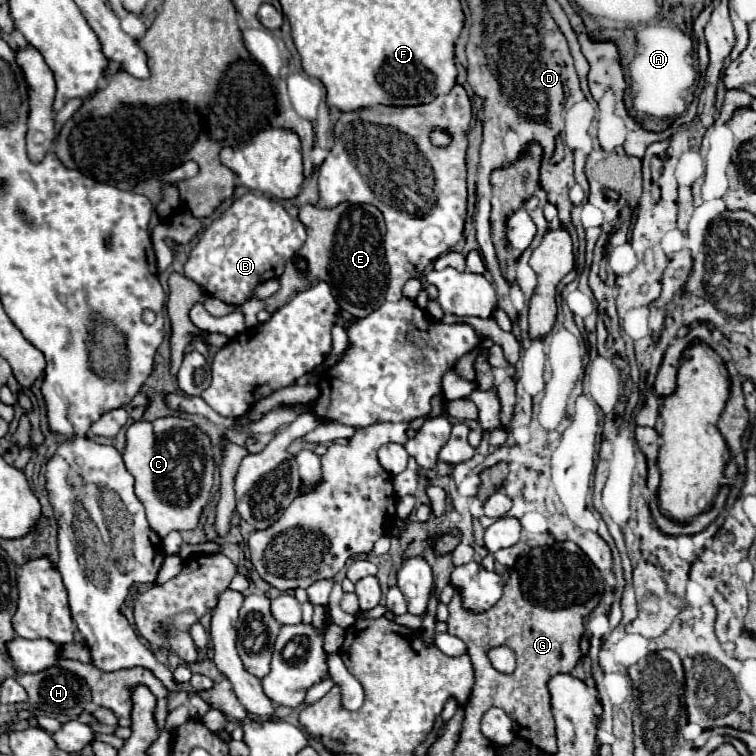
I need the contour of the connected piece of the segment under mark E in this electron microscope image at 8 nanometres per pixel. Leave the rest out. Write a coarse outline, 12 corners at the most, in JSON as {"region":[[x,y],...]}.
{"region":[[304,204],[308,238],[270,300],[228,306],[246,328],[258,310],[328,282],[340,308],[366,318],[384,304],[384,218],[376,206]]}

